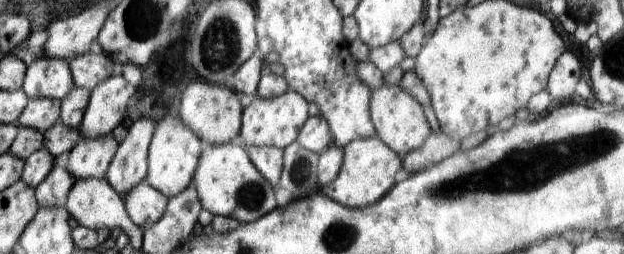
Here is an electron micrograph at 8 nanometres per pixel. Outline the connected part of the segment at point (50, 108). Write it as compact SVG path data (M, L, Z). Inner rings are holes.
M39 97L39 99L31 99L20 124L37 129L46 135L47 131L55 127L61 119L62 102L59 99Z

